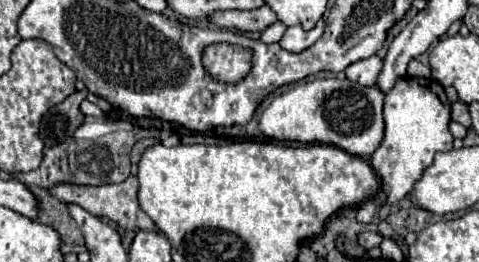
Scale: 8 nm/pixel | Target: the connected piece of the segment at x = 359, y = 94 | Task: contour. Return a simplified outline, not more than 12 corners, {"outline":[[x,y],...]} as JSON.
{"outline":[[319,72],[276,96],[258,128],[372,156],[384,94]]}

